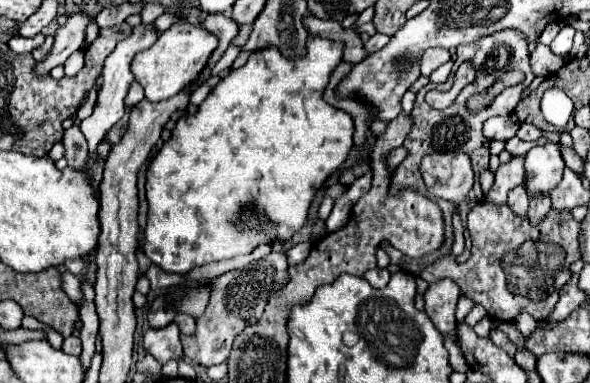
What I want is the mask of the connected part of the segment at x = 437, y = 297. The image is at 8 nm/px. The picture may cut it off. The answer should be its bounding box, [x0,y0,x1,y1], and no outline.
[423,278,461,334]

